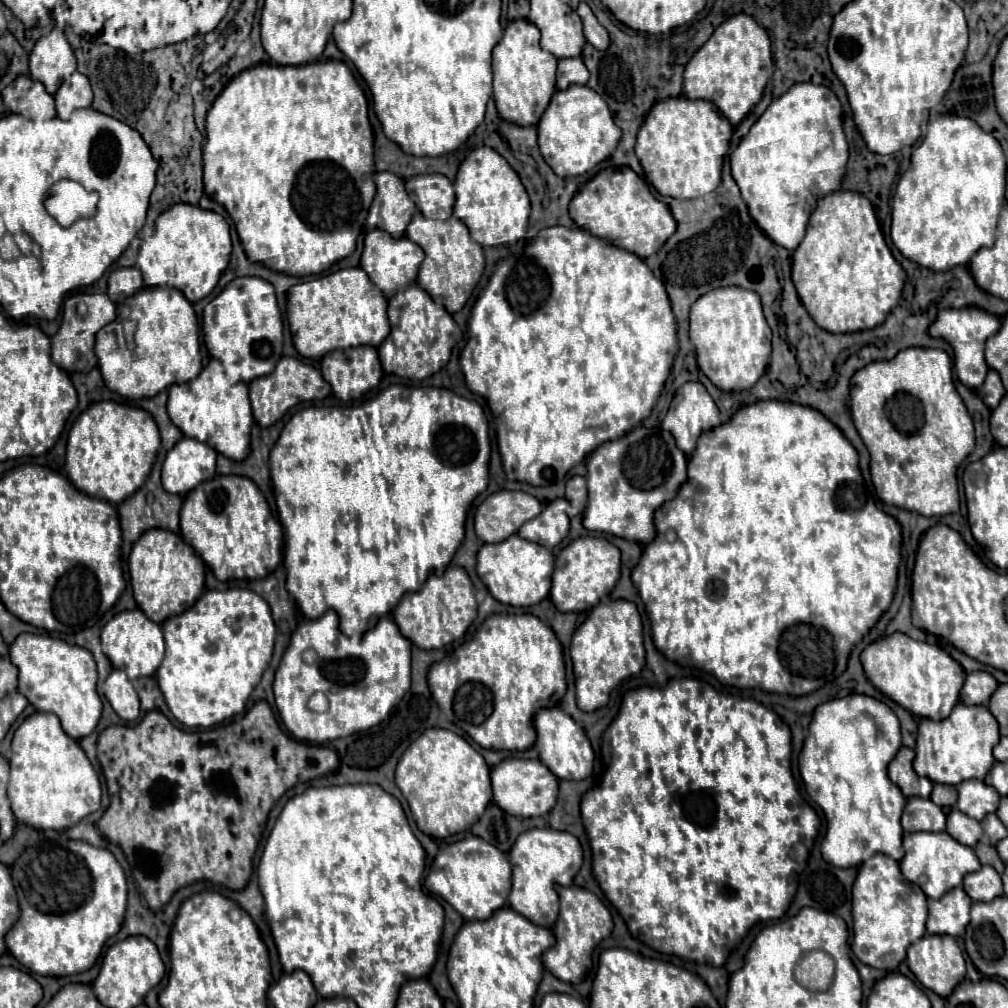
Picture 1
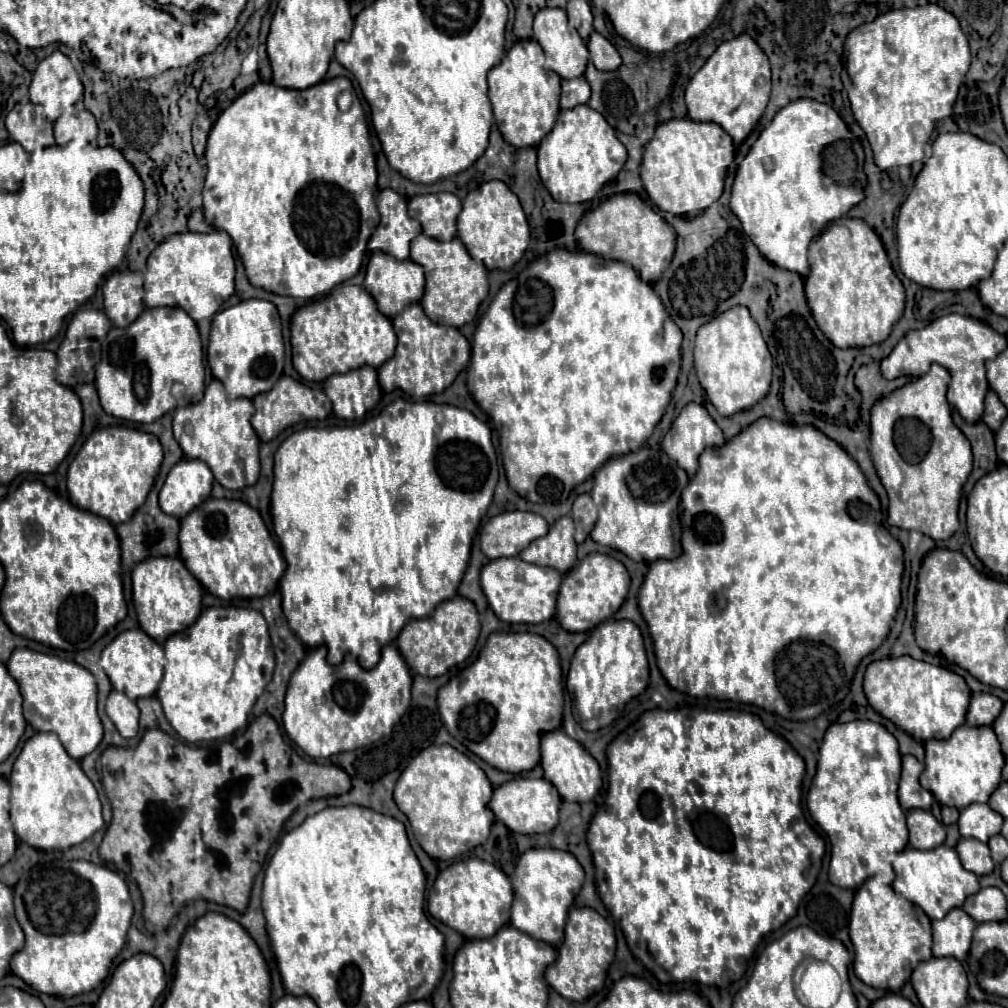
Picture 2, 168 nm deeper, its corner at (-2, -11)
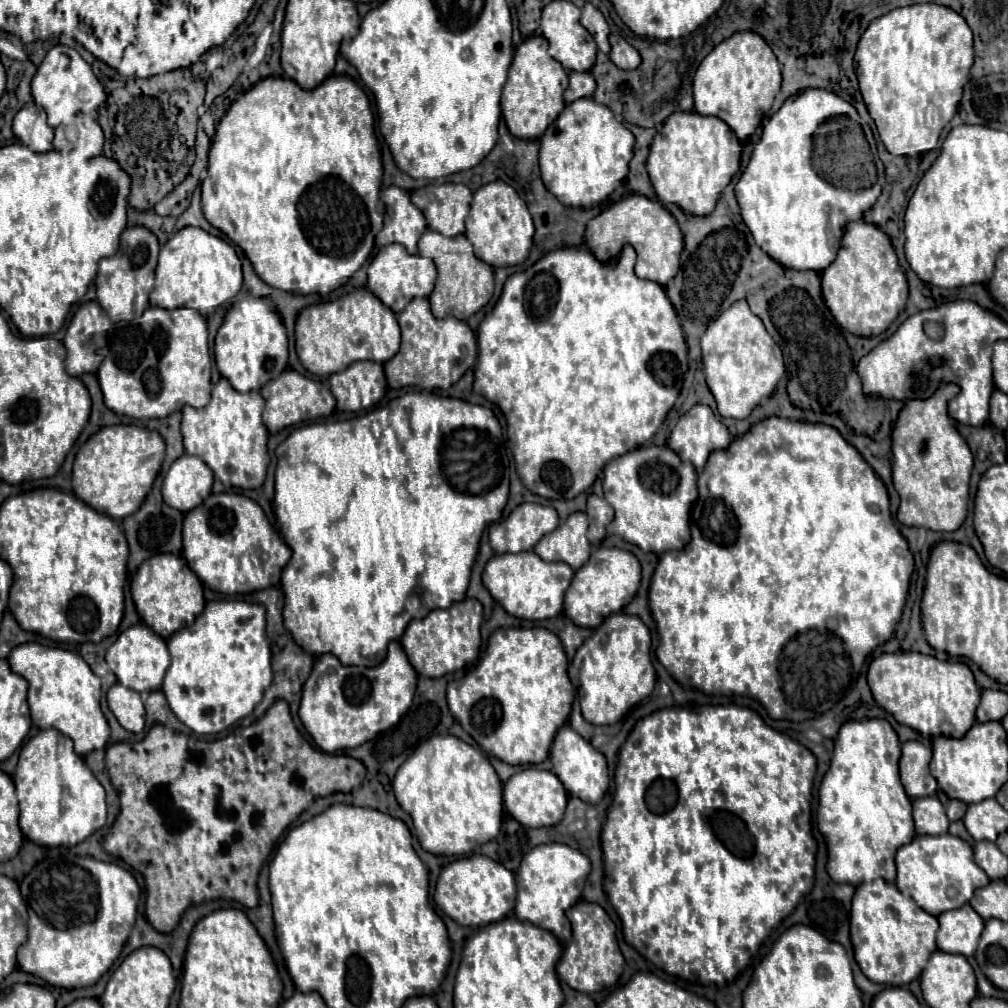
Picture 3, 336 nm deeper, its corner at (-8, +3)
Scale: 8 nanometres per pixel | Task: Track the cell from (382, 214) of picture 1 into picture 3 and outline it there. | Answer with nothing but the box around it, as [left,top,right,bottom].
[375,186,427,254]

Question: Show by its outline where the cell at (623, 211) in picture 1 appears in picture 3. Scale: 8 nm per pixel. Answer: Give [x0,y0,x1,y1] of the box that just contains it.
[585,194,683,286]

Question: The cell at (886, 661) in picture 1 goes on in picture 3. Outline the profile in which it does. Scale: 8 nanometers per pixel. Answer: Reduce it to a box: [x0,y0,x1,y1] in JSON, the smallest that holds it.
[867,652,981,736]

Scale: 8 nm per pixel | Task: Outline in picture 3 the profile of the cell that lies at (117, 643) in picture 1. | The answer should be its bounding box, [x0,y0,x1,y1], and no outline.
[105,624,169,692]

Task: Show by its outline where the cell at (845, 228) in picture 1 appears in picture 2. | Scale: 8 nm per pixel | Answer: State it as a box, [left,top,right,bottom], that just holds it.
[805,218,905,348]

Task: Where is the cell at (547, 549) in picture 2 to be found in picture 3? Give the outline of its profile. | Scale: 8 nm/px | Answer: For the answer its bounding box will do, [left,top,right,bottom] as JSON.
[533,512,591,570]

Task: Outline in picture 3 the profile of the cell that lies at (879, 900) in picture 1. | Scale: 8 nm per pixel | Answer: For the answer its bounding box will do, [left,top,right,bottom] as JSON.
[851,878,939,986]

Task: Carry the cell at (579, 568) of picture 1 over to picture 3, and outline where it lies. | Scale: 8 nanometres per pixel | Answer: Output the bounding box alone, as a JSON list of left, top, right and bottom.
[565,546,641,628]

